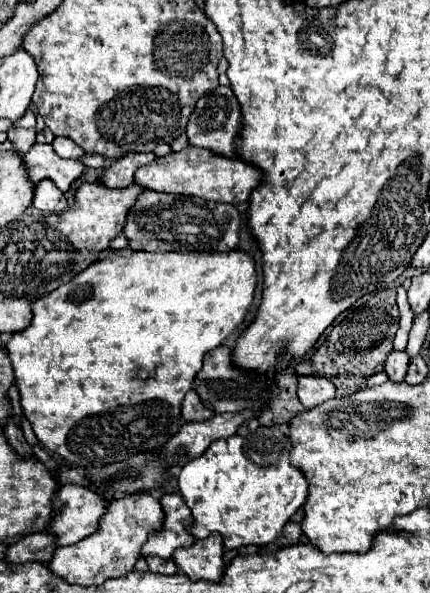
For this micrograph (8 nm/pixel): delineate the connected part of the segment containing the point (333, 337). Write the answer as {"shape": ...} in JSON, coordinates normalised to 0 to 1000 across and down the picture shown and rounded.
{"shape":[[[902,486],[874,496],[856,496],[837,503],[814,523],[805,523],[791,546],[772,550],[772,556],[763,560],[758,577],[744,587],[735,587],[735,594],[726,594],[712,607],[693,610],[688,627],[753,634],[767,644],[777,644],[786,668],[814,668],[819,661],[833,658],[847,634],[893,624],[893,607],[912,594],[912,573],[921,556],[926,556],[921,492]]]}

